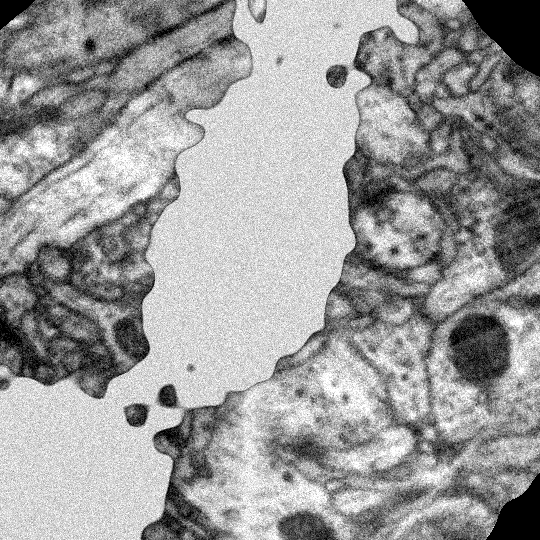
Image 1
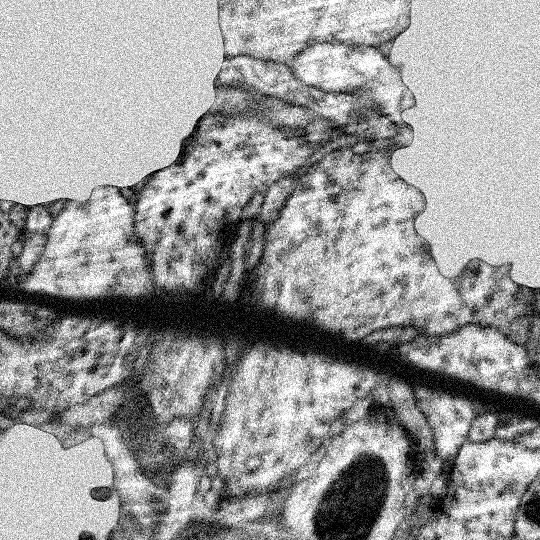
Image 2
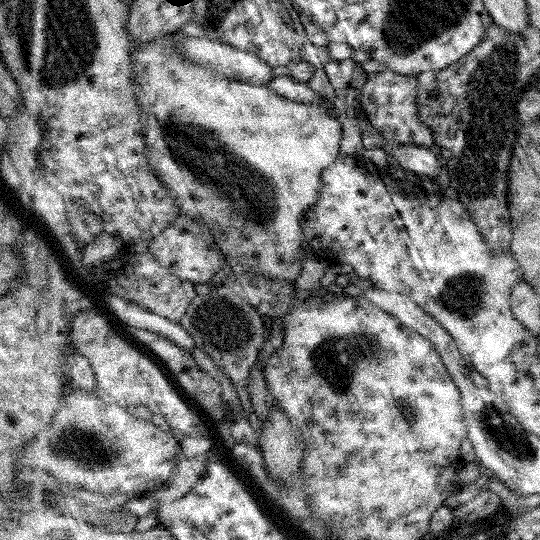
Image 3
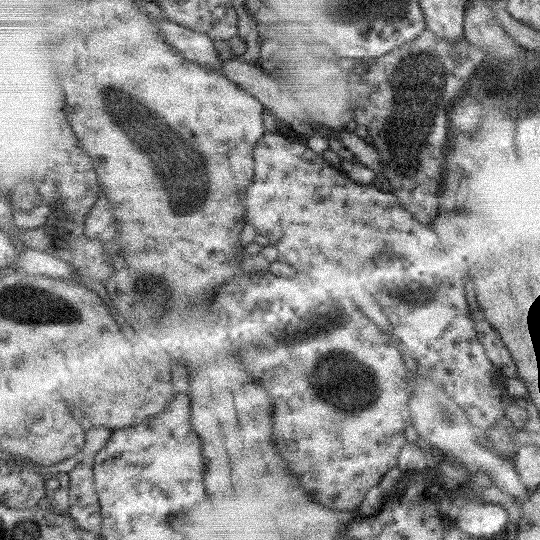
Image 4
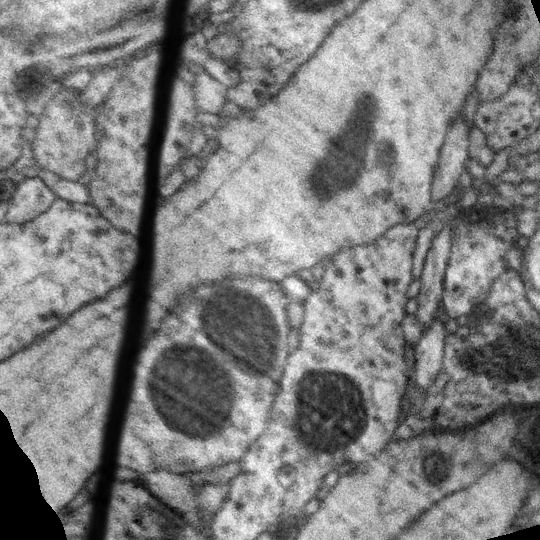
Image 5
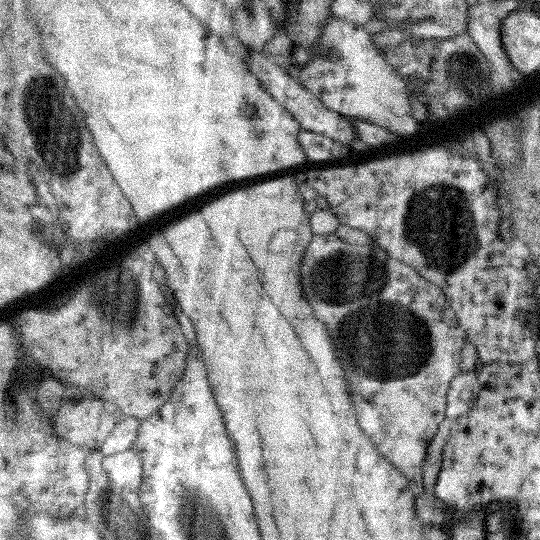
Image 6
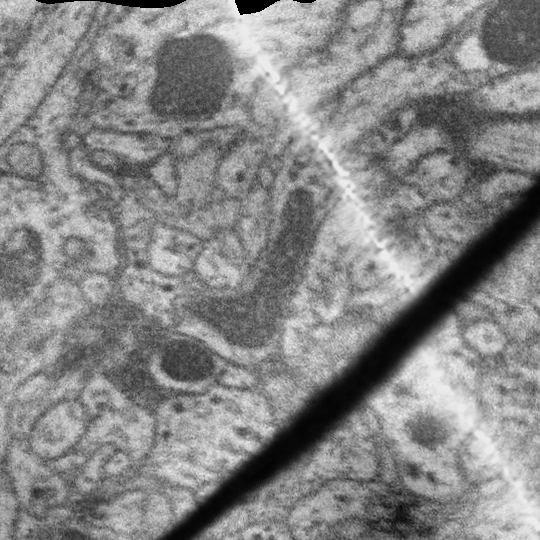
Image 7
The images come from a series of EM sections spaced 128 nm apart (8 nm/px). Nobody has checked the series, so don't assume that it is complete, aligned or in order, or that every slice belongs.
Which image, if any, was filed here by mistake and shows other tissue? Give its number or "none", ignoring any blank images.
7

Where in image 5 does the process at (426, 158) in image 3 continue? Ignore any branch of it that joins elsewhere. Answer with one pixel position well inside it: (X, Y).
(429, 353)

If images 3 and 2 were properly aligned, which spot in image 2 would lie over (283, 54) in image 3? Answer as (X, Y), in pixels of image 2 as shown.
(13, 228)

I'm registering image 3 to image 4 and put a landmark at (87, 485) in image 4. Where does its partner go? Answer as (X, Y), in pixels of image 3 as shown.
(180, 505)

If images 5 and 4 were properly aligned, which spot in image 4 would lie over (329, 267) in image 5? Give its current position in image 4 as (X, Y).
(262, 222)

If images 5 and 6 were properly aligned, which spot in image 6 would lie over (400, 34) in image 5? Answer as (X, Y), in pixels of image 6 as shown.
(124, 73)

